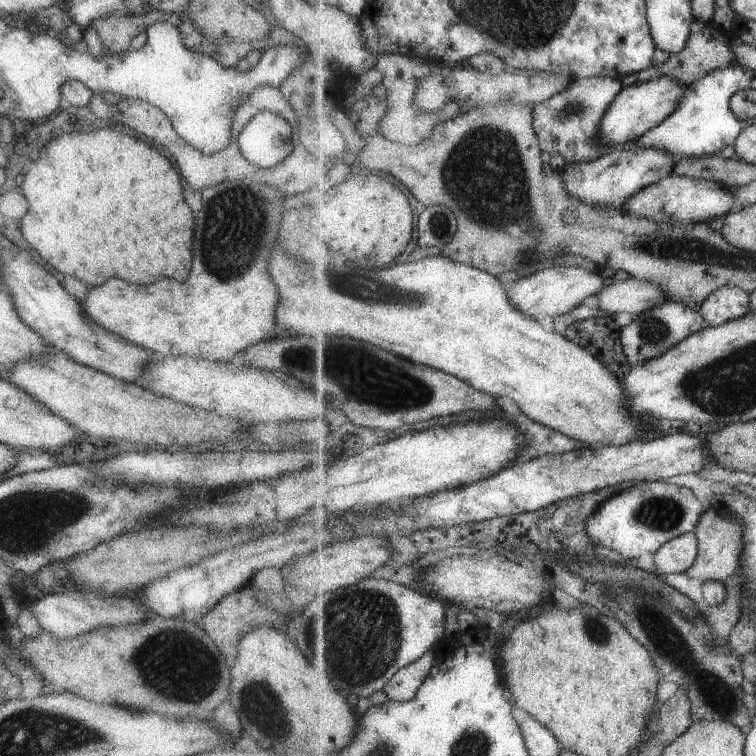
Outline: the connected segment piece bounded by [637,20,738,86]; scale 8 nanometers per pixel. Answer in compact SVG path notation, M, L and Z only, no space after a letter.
M695 20L691 28L693 29L691 40L683 52L671 55L666 63L655 64L651 68L640 72L637 75L637 81L652 81L668 76L677 79L682 85L688 86L695 84L718 68L738 63L734 45L731 45L731 42L726 42L726 40L720 40L716 36L716 32L714 32L716 26L714 24L702 24L702 22Z

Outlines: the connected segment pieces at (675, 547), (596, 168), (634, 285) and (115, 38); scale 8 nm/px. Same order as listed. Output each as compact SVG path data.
M696 531L668 542L655 554L658 573L672 579L680 573L690 572L699 560L700 544Z
M634 147L630 150L618 149L604 154L594 161L583 161L566 165L561 176L568 193L587 204L623 208L628 200L638 192L670 177L680 159L667 149L657 147Z
M632 277L602 289L598 308L607 311L608 316L627 313L638 316L667 300L659 285Z
M150 12L143 15L104 15L102 18L92 20L90 28L94 28L102 45L109 53L120 54L129 50L132 39L142 32L148 32L149 27L154 22L168 22L171 14L162 12Z

